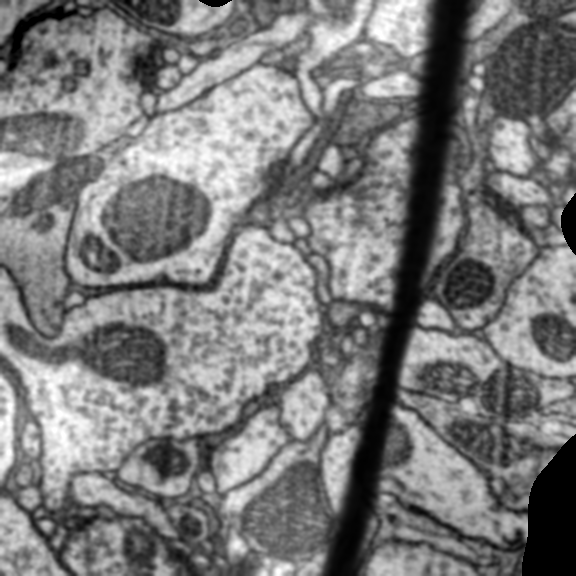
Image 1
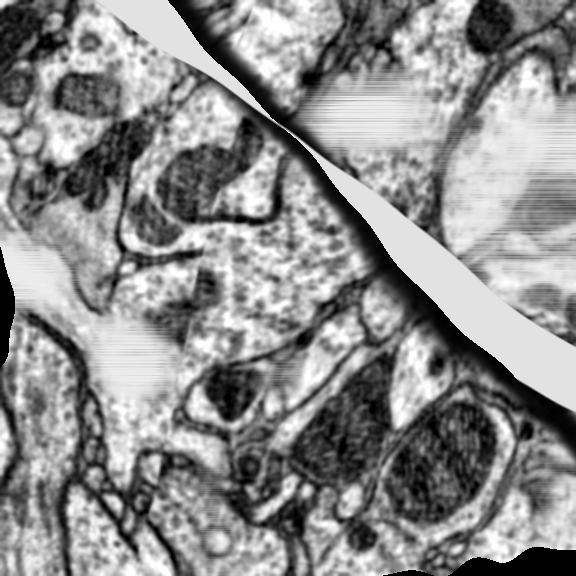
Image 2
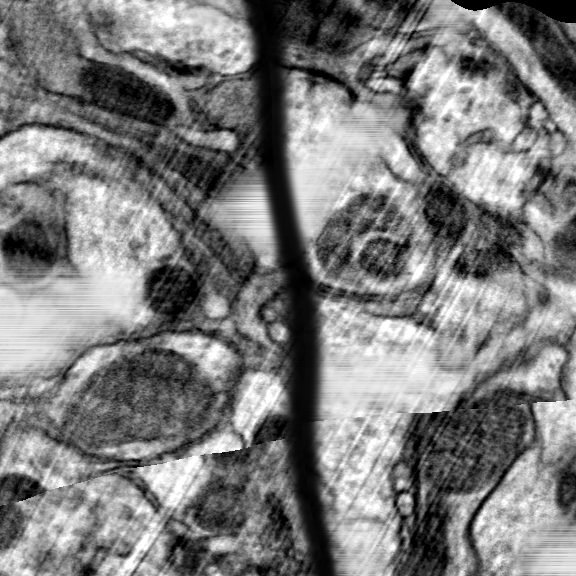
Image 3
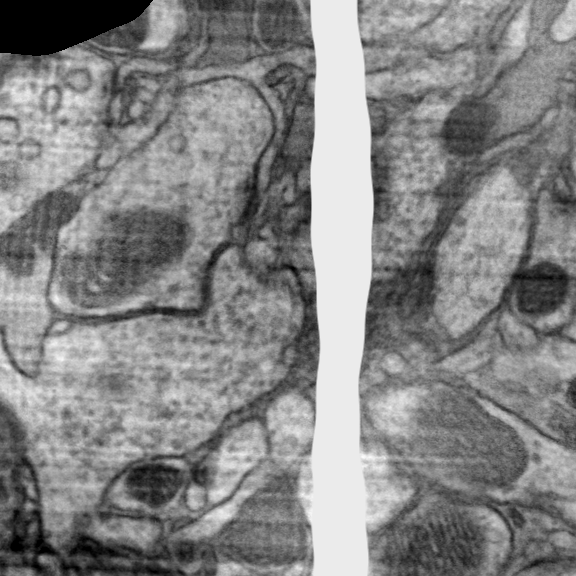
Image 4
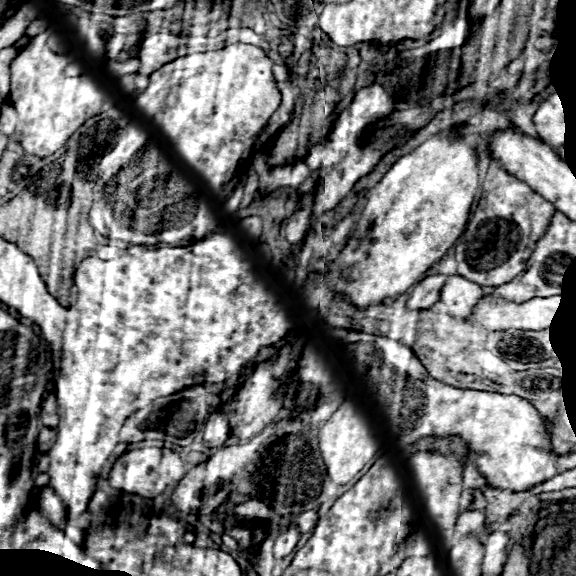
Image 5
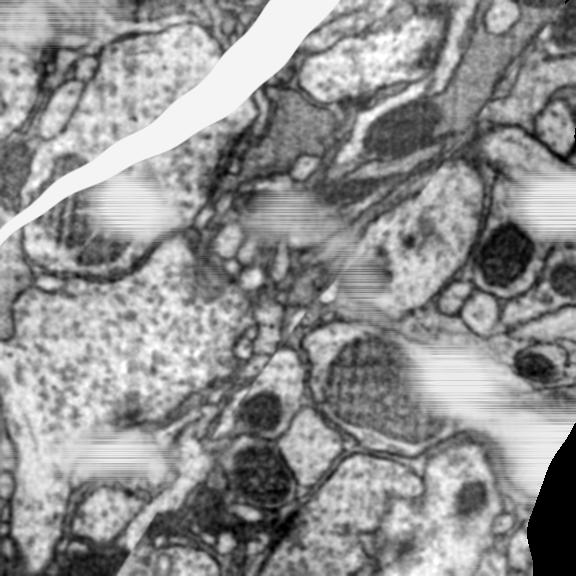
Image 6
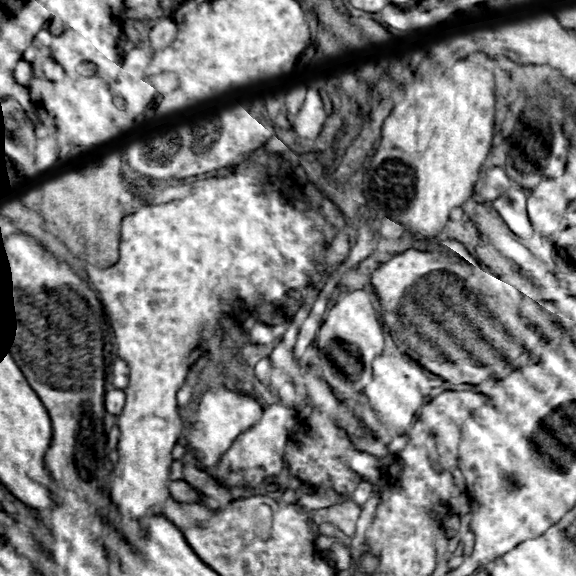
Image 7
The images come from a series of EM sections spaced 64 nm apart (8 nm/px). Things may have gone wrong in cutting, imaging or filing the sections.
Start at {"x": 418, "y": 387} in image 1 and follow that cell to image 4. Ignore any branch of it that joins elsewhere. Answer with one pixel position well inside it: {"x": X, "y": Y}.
{"x": 557, "y": 359}

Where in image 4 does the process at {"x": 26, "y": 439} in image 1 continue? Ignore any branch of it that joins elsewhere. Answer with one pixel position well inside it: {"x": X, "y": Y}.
{"x": 26, "y": 479}

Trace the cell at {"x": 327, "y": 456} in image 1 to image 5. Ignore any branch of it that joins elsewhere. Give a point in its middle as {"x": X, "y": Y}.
{"x": 350, "y": 439}

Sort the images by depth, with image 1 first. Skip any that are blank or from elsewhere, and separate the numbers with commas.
1, 2, 4, 5, 6, 3, 7

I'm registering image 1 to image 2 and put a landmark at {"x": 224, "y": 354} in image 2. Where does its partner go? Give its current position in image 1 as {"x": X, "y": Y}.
{"x": 160, "y": 425}

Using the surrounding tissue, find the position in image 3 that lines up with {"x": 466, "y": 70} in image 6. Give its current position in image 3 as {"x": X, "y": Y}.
{"x": 58, "y": 34}

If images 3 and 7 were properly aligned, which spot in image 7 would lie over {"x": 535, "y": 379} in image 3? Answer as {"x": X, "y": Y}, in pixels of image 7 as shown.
{"x": 33, "y": 276}

